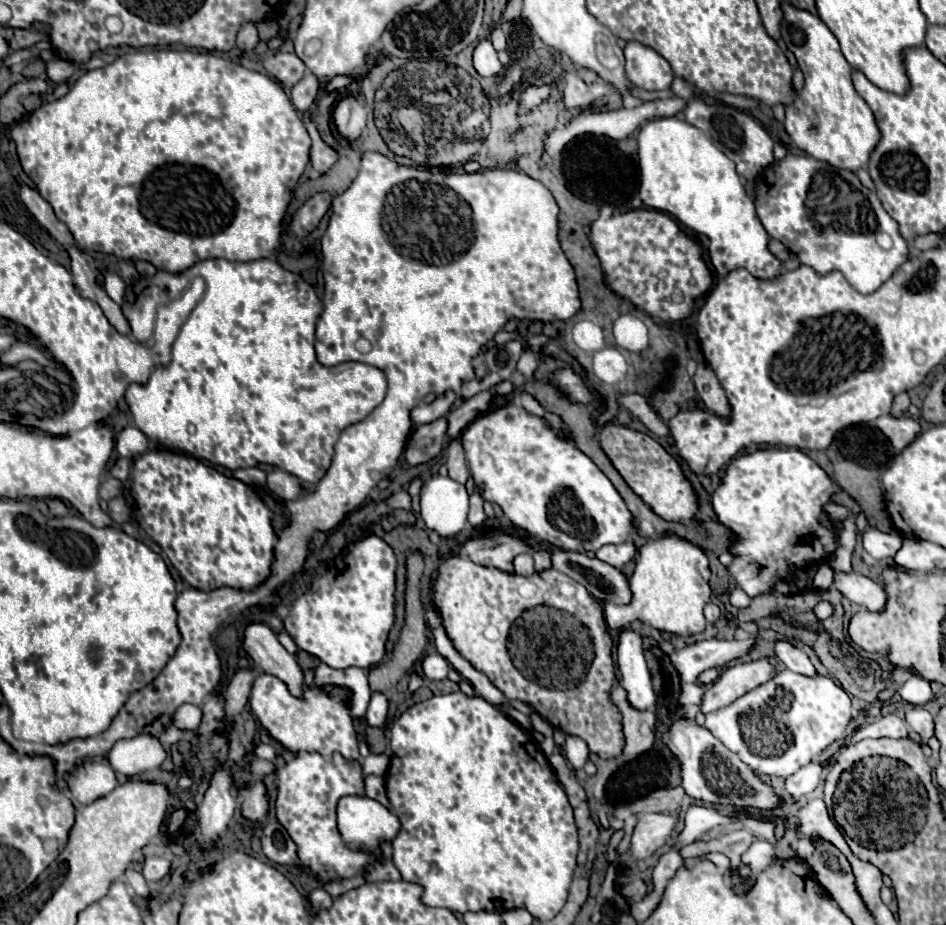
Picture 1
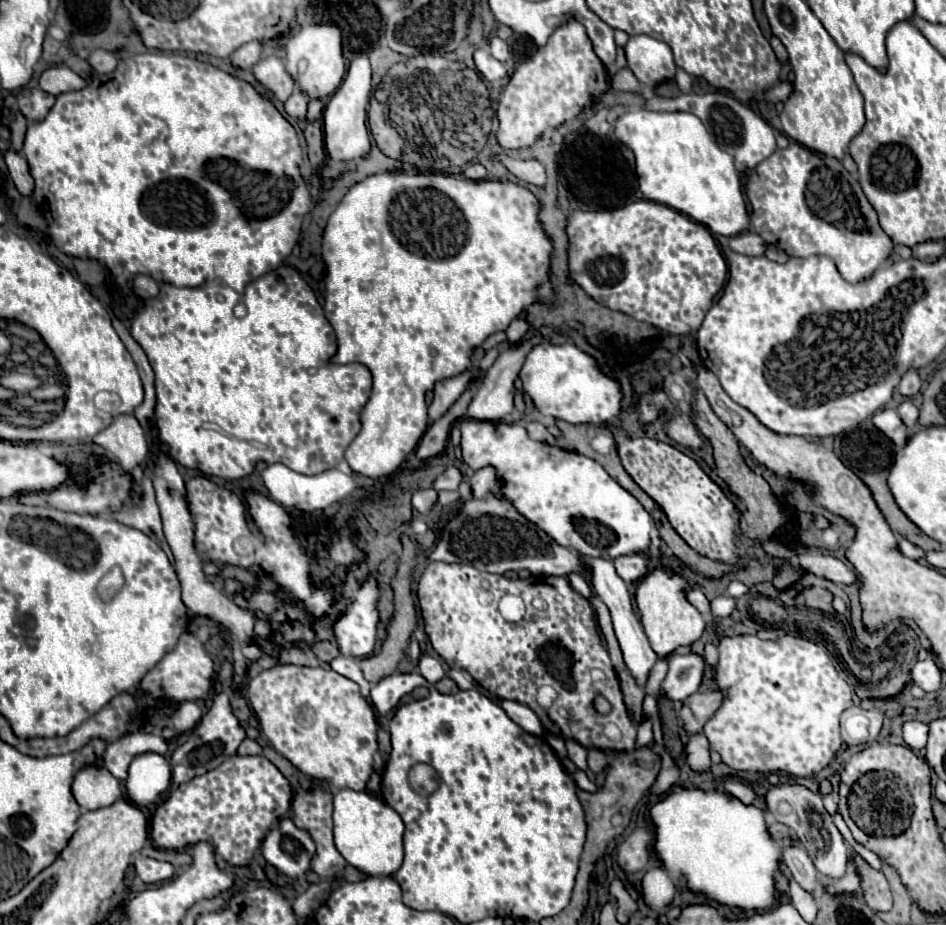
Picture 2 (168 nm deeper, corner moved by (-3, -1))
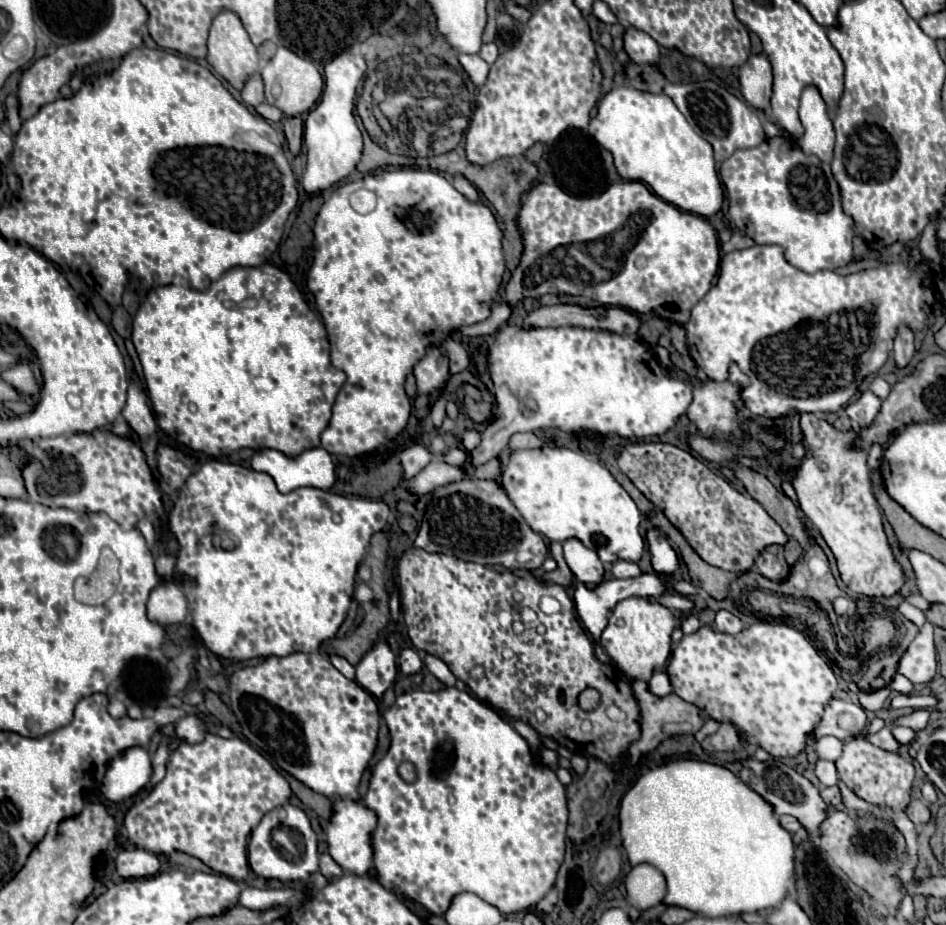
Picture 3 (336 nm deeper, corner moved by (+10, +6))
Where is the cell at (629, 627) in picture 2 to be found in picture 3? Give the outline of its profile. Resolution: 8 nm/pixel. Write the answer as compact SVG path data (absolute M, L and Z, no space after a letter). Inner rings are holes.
M570 538L564 544L564 558L576 580L588 584L590 588L604 580L604 566L594 550L588 550L578 538Z

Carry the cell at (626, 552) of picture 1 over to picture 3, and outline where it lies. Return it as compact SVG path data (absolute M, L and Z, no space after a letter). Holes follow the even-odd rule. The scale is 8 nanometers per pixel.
M618 560L612 564L612 574L614 574L614 578L634 578L640 574L640 568L634 562Z

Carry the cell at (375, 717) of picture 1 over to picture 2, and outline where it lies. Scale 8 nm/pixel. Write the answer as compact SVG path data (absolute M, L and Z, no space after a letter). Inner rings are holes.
M419 673L389 675L371 687L371 703L379 715L385 715L399 705L403 695L411 693L415 687L421 685L427 685L427 681Z

